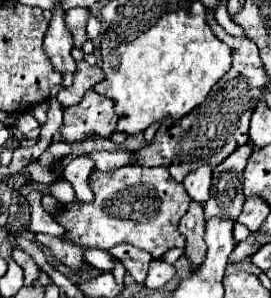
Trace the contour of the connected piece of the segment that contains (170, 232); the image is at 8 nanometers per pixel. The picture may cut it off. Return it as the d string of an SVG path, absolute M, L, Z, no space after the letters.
M122 166L114 174L96 172L96 176L90 178L90 186L94 190L92 204L80 204L76 200L74 206L66 206L64 214L56 218L56 222L68 230L64 238L54 238L48 234L36 236L36 240L42 246L48 246L60 262L68 264L70 268L84 268L84 248L90 246L108 250L120 242L146 250L154 258L162 258L162 254L174 246L184 248L184 238L178 232L178 220L184 216L190 196L182 184L172 180L166 168Z

